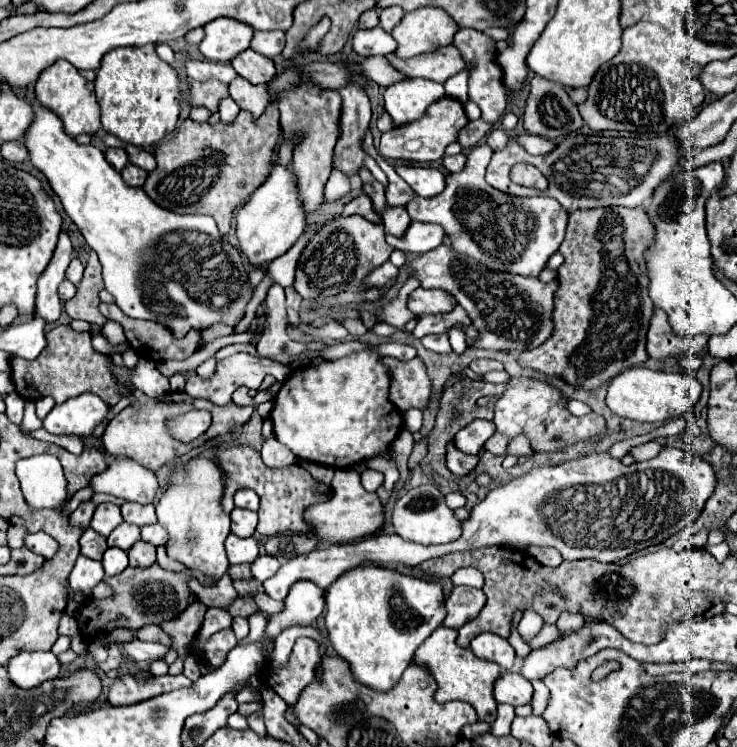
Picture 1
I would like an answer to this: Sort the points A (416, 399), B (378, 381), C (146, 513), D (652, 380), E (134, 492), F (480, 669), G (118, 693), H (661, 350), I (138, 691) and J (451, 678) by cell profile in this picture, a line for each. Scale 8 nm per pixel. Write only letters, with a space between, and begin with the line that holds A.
A
B
C
D
E
F J
G I
H

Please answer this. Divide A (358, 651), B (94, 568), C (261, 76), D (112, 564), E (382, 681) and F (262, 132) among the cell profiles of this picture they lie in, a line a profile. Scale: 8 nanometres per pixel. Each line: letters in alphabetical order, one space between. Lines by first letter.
A E
B
C
D
F

